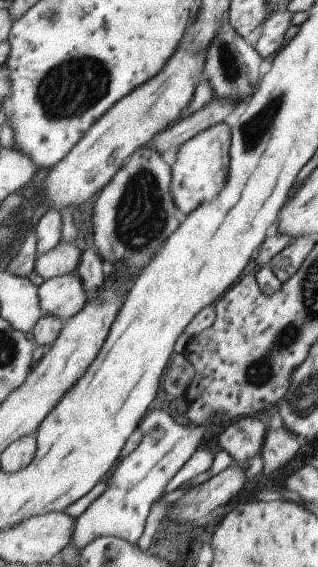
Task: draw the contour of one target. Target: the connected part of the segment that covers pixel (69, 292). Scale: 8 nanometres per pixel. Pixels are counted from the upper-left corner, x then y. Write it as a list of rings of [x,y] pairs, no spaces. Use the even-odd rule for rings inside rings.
[[[70,274],[44,280],[39,286],[39,300],[46,316],[56,316],[67,322],[87,306],[88,294],[83,280],[76,274]]]

